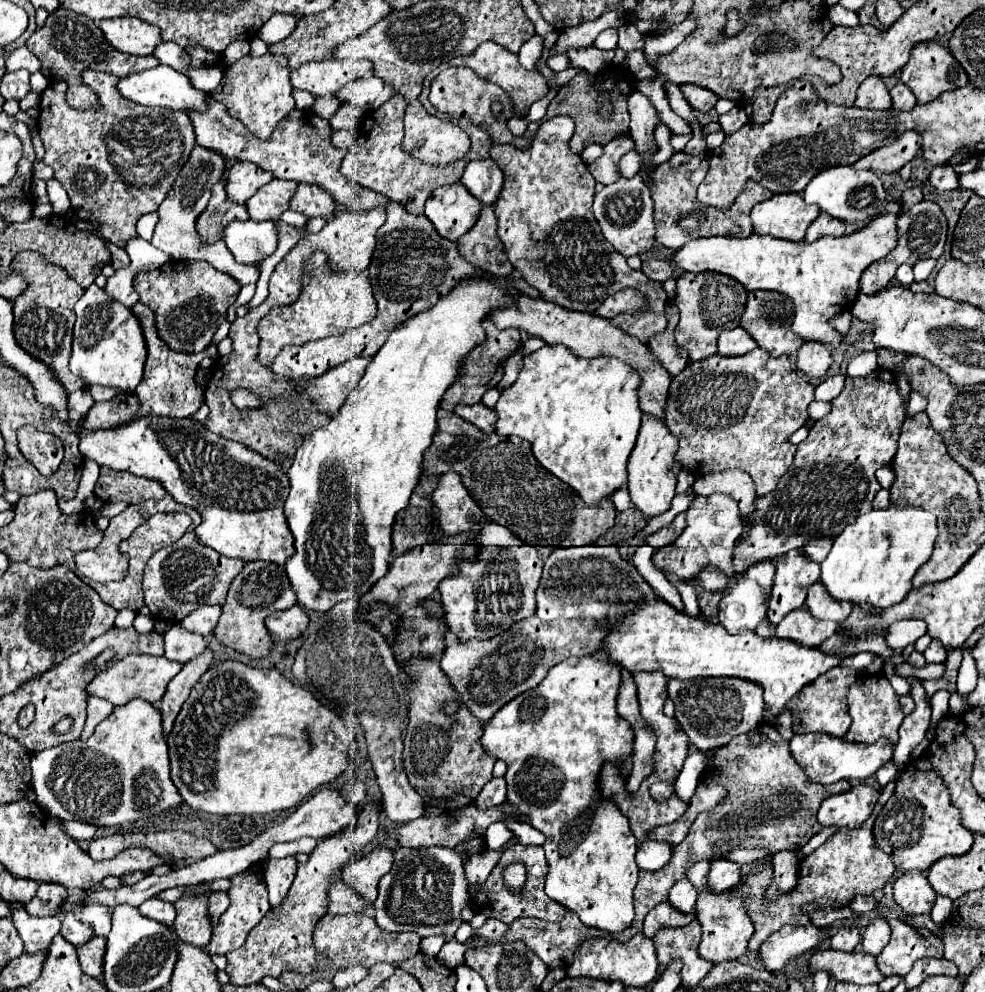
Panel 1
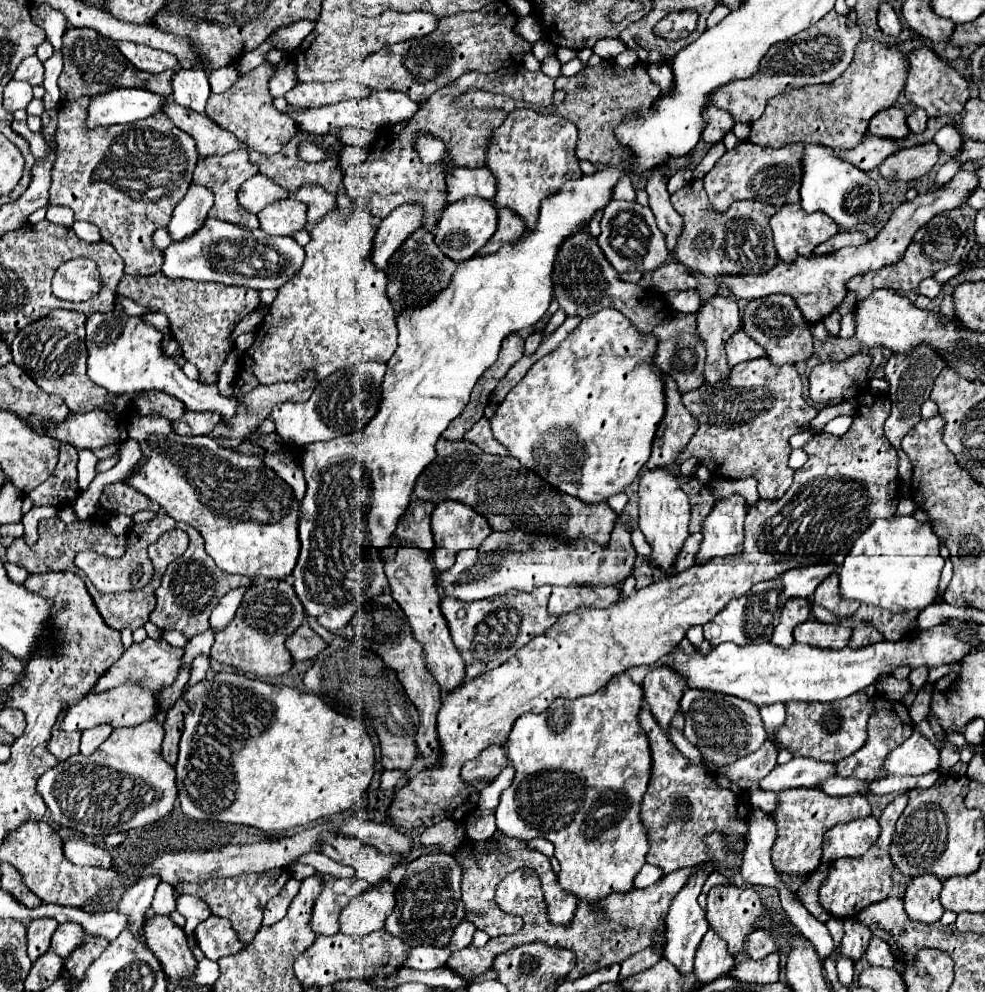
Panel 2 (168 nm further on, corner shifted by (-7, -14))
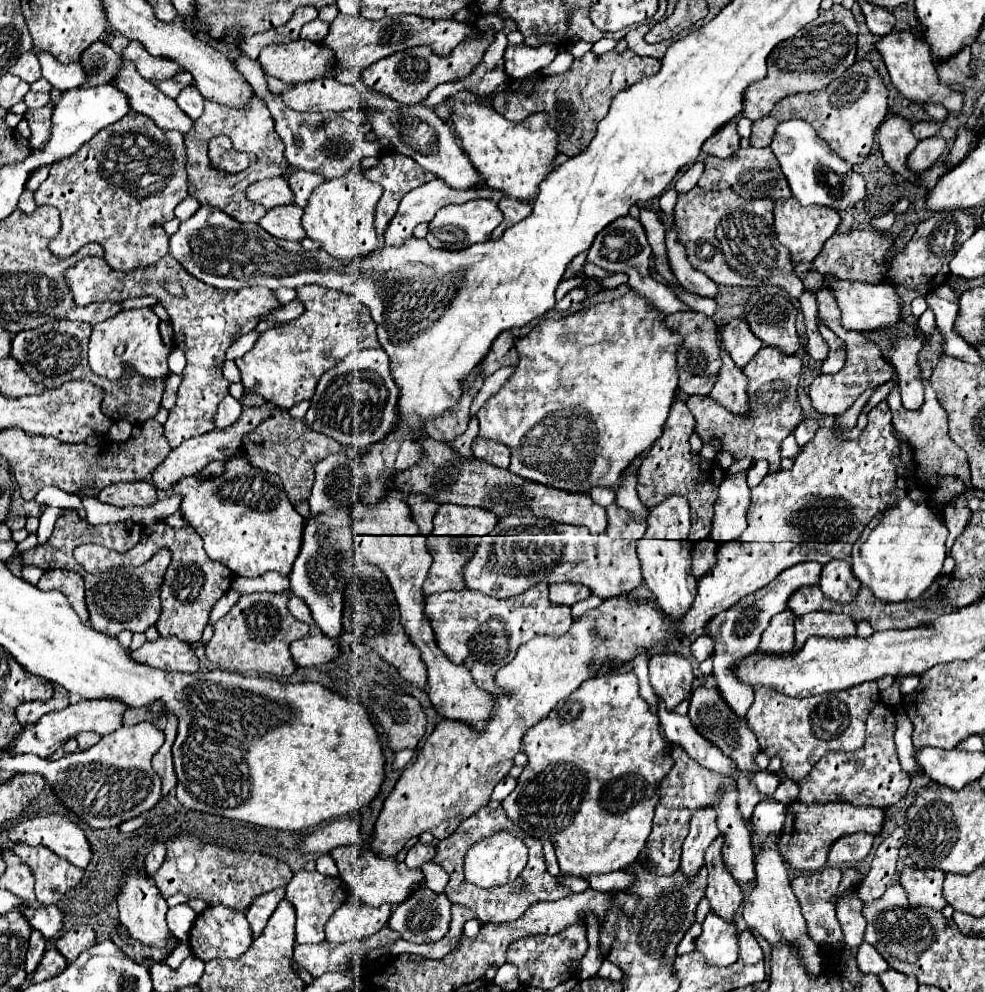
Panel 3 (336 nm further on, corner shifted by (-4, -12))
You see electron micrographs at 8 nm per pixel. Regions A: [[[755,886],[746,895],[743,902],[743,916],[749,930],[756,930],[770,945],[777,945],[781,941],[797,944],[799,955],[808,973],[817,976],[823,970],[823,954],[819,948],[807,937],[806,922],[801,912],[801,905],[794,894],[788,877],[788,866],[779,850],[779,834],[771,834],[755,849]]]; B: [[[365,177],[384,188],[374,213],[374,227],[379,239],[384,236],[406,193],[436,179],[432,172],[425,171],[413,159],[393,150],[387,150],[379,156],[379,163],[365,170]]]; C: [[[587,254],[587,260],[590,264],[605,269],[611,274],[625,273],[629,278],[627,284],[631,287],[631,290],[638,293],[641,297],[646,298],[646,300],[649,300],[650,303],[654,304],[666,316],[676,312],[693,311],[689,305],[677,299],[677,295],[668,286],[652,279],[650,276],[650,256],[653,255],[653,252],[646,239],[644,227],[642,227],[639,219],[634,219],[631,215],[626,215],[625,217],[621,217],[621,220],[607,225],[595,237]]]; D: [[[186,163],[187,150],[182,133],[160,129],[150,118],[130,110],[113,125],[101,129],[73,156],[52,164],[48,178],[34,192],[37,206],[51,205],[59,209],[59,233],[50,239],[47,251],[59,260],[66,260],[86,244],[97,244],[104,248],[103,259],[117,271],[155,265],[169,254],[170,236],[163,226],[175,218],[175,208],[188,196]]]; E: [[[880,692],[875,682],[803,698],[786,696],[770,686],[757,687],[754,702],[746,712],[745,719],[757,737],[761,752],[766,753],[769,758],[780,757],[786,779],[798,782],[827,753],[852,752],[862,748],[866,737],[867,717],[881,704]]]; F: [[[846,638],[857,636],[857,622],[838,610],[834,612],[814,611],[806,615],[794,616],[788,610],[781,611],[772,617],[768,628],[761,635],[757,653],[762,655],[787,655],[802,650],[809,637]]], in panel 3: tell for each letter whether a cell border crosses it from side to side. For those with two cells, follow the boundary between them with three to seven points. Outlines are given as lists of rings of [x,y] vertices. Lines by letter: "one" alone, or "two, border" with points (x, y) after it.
A: one
B: one
C: one
D: one
E: one
F: two, border (795, 616), (793, 619), (793, 651)

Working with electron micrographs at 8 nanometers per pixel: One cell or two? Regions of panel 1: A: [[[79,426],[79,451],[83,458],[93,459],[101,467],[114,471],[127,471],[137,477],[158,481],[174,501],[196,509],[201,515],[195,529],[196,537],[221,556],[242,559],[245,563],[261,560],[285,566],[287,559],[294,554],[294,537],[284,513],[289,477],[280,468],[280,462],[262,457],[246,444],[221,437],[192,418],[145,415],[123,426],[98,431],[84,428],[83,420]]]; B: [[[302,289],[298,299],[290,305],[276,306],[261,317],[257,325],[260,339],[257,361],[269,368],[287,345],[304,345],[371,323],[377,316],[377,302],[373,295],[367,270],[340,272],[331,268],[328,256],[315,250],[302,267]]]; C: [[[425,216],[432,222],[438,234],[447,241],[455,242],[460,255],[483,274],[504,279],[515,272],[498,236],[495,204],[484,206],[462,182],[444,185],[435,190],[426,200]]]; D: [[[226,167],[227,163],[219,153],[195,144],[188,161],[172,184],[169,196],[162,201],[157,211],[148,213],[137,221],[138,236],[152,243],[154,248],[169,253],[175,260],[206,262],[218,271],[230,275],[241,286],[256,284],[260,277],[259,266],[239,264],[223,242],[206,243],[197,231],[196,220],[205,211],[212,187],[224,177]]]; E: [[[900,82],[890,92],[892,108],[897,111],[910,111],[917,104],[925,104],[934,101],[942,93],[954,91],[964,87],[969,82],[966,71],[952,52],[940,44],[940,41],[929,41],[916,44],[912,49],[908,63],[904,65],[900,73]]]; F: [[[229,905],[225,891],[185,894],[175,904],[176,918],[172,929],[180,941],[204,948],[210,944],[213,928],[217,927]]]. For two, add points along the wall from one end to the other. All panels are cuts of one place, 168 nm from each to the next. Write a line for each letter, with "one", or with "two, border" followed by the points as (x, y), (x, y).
A: one
B: one
C: two, border (485, 206), (479, 212), (479, 216), (474, 224), (454, 241)
D: two, border (155, 212), (158, 218), (150, 241)
E: two, border (900, 82), (915, 96), (917, 103)
F: two, border (209, 894), (207, 896), (206, 913), (212, 928)

